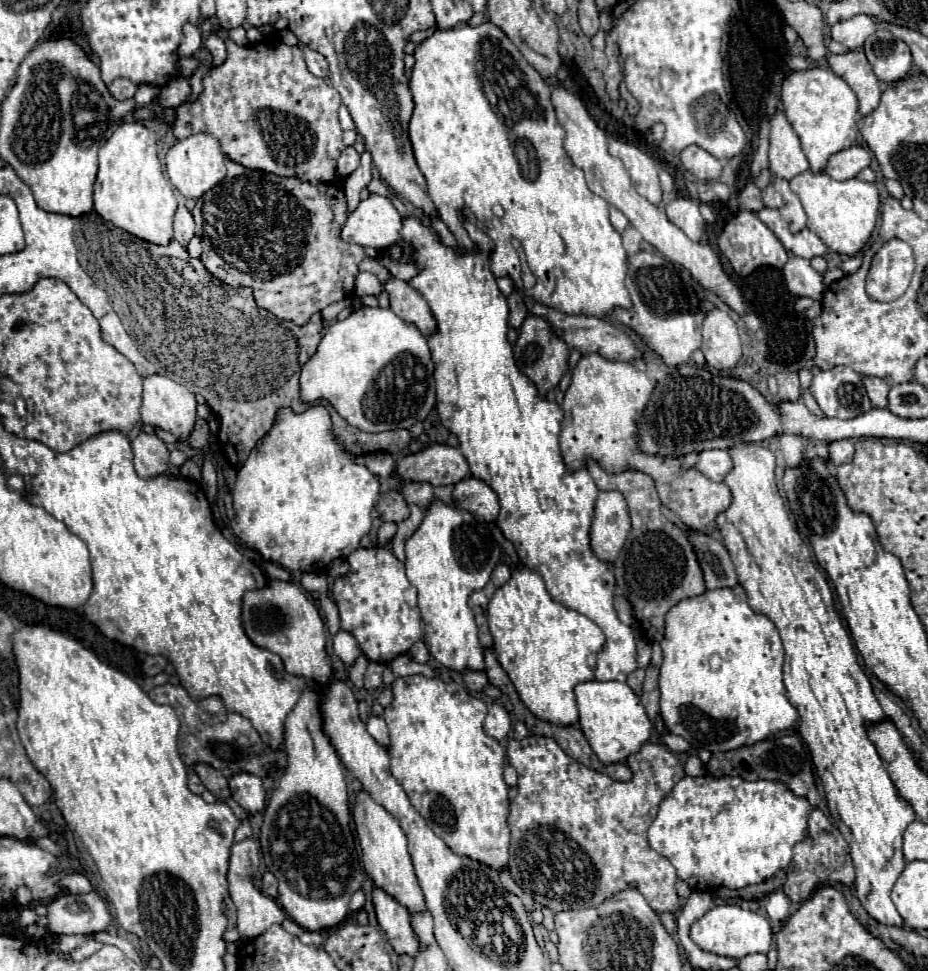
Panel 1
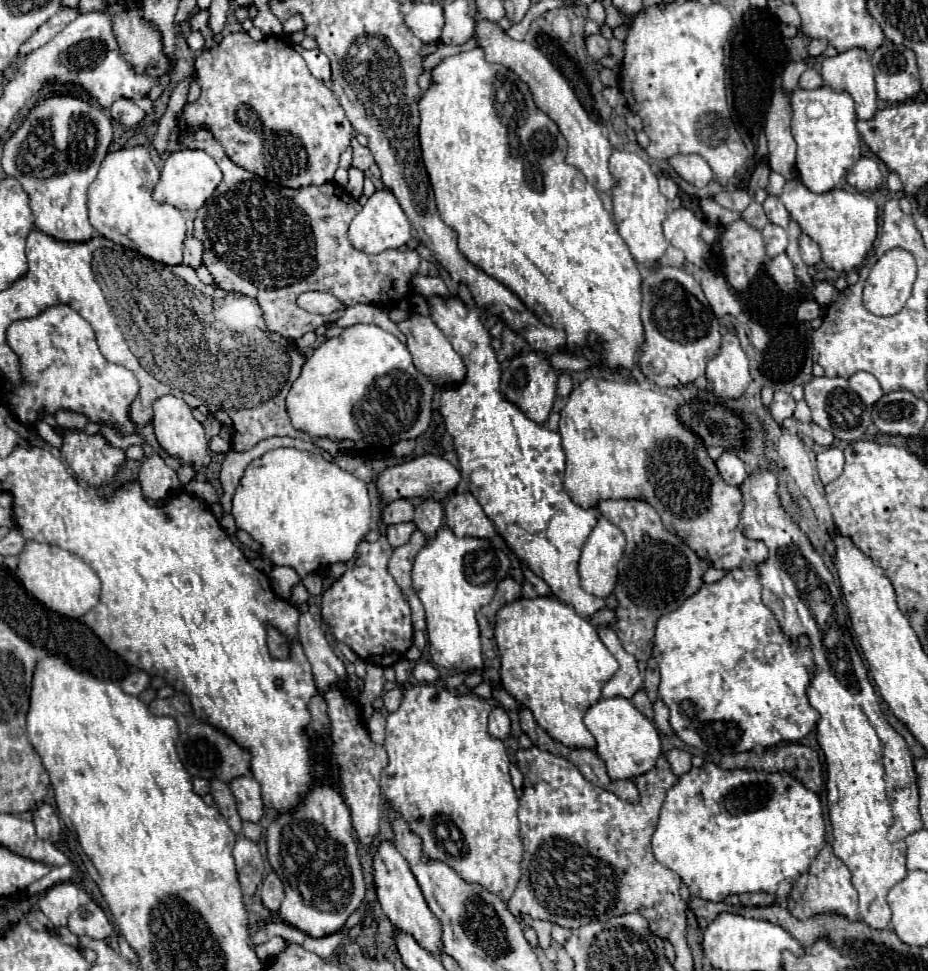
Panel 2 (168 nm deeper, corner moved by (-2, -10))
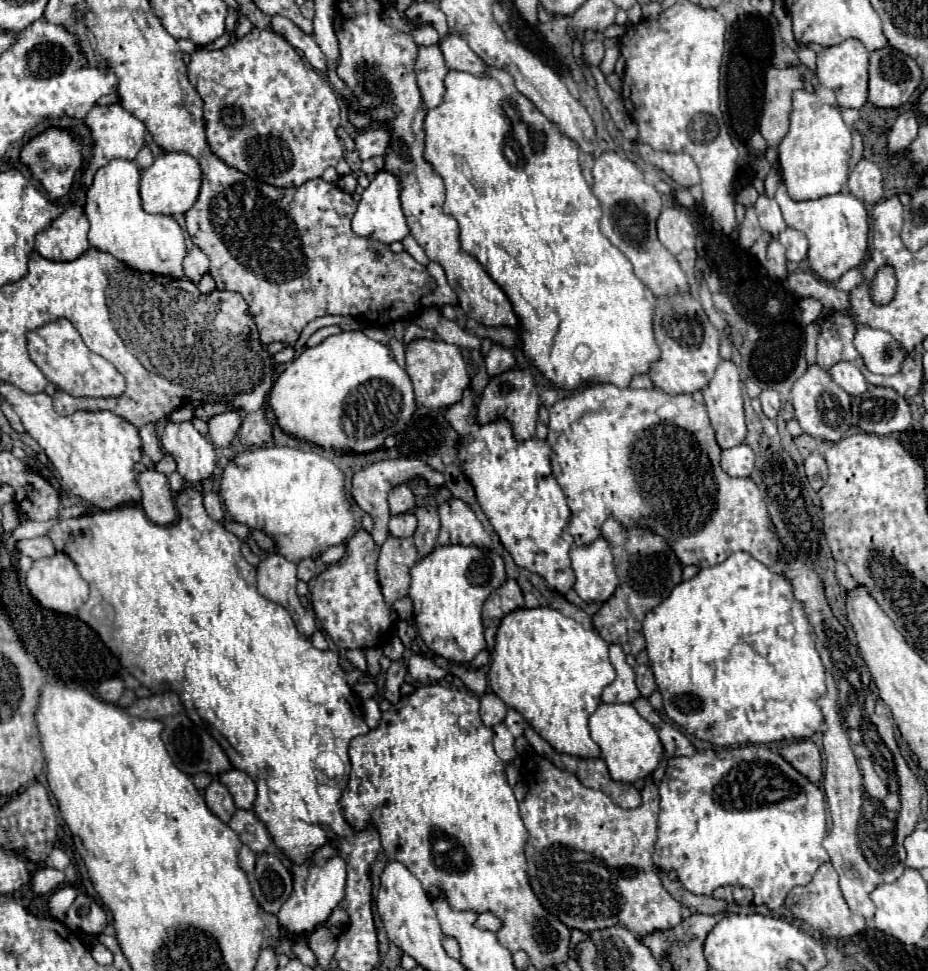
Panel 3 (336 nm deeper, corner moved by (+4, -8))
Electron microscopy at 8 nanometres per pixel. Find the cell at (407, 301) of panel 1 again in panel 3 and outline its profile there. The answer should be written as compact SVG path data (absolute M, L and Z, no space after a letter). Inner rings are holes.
M414 339L406 345L406 373L414 383L416 403L428 409L440 409L458 403L462 399L462 391L470 383L466 361L460 349L456 345L434 339Z

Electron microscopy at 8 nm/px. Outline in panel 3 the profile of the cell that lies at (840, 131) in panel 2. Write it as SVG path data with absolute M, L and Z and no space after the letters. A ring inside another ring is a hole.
M804 89L794 91L790 131L782 139L778 149L782 179L792 199L804 201L840 193L842 185L848 179L850 153L852 133L850 127L840 117L840 107L822 103L816 93L808 93Z

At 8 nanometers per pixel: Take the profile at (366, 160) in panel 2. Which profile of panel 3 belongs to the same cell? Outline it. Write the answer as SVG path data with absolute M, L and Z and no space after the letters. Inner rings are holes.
M374 129L374 131L368 131L368 133L362 133L354 139L356 143L356 151L360 155L362 161L370 159L370 157L376 157L376 155L384 155L386 147L388 147L388 133L384 129Z

